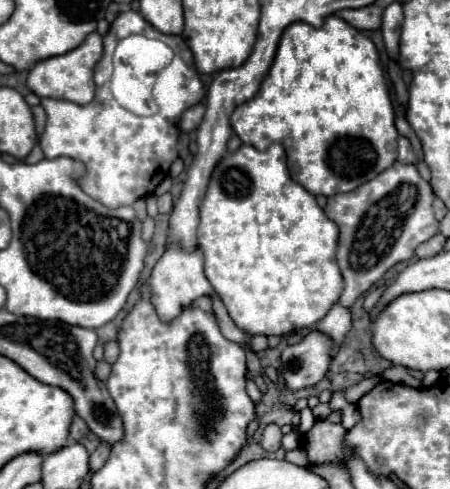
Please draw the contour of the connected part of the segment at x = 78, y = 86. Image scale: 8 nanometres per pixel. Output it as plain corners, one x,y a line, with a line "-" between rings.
95,31
95,33
89,33
85,37
85,41
63,53
63,55
55,55
55,57
49,57
49,59
43,59
39,61
31,71
29,71
29,77
27,77
27,87
37,93
39,97
53,97
53,99
67,99
67,101
73,101
73,103
79,103
79,105
85,105
93,99
93,93
95,93
95,83
93,83
93,67
95,63
101,59
103,55
103,37

